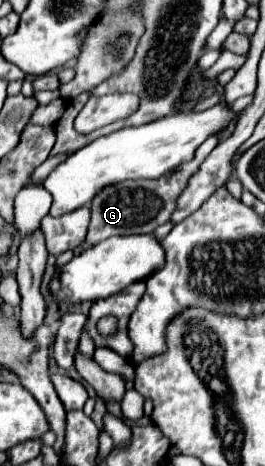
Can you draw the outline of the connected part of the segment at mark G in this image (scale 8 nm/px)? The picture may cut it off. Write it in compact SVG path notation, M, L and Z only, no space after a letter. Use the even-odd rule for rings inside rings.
M210 136L206 142L202 142L194 154L194 160L190 164L182 164L182 168L176 168L174 172L166 172L166 176L160 176L158 180L126 180L120 184L112 184L104 188L90 204L92 208L92 220L90 230L86 236L86 244L94 246L110 236L130 236L130 234L150 234L160 224L170 220L170 214L176 208L178 194L186 188L188 178L200 168L200 164L206 160L206 156L218 146L218 136Z

